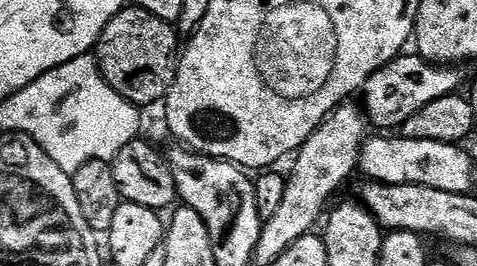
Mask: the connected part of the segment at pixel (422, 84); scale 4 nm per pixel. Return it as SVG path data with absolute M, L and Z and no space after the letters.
M401 55L396 60L375 73L362 90L362 108L371 124L380 131L396 131L414 115L414 111L422 111L426 103L434 103L434 99L449 97L457 92L460 85L460 69L456 67L437 67L425 61L419 55Z

